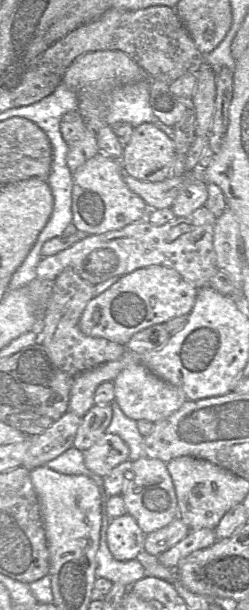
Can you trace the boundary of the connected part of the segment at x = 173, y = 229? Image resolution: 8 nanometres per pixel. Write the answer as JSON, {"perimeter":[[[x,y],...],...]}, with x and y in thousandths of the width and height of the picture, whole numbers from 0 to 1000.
{"perimeter":[[[811,338],[751,356],[707,356],[647,370],[614,369],[586,356],[478,377],[353,385],[221,418],[173,421],[145,439],[145,452],[217,462],[253,443],[289,439],[337,456],[329,446],[349,421],[382,410],[446,408],[470,418],[470,436],[410,448],[490,454],[562,439],[667,436],[703,441],[747,461],[799,474],[831,467],[876,443],[855,402],[867,359],[827,338]]]}

